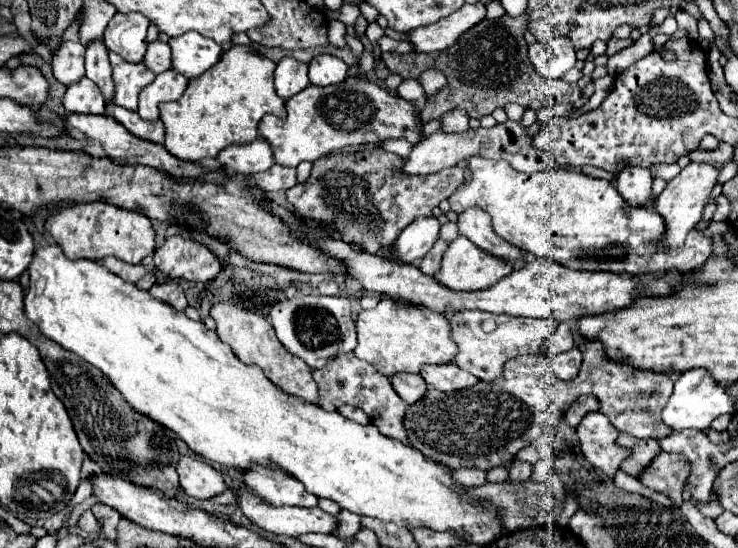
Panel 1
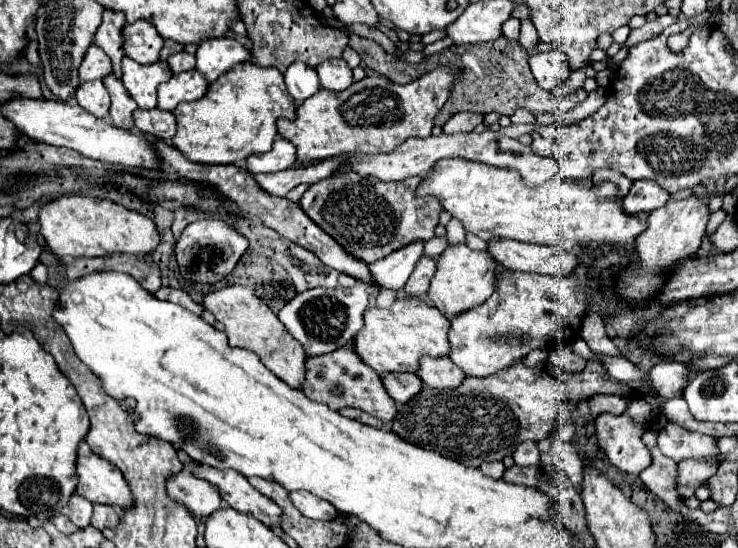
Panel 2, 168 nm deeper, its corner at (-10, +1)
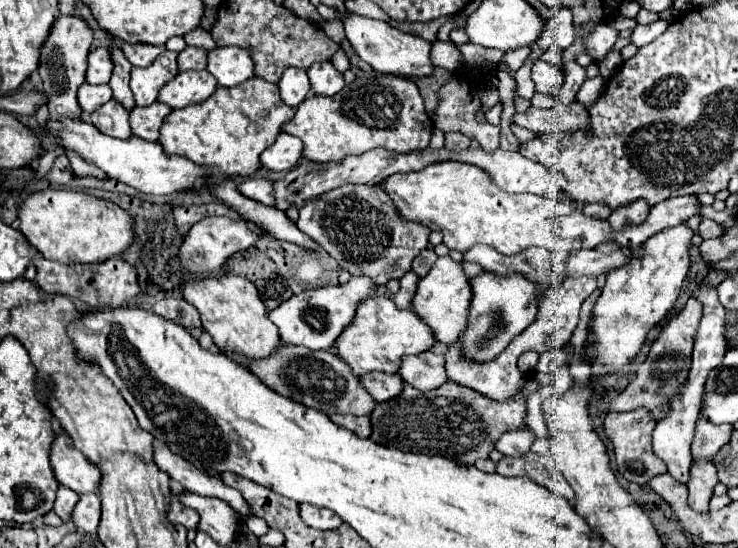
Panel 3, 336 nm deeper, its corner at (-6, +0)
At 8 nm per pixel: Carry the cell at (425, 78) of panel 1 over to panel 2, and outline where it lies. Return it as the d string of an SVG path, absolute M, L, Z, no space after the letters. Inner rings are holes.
M434 69L408 85L396 85L386 77L364 77L340 93L320 89L296 107L296 119L278 119L278 133L296 145L298 163L310 165L340 153L388 153L410 137L430 137L434 117L448 101L458 71Z

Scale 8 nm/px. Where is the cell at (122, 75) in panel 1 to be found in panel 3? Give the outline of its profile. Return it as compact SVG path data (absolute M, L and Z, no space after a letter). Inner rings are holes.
M166 50L156 58L156 62L148 68L132 68L130 88L136 100L136 106L150 106L156 102L158 92L164 84L168 84L178 74L176 52Z

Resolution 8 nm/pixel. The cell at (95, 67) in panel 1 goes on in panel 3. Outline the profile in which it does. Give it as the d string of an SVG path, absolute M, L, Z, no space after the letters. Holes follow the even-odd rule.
M110 100L104 106L100 106L90 116L90 122L102 134L108 134L108 136L114 136L114 138L120 138L120 140L126 140L126 138L132 136L130 124L128 124L128 112L116 100Z

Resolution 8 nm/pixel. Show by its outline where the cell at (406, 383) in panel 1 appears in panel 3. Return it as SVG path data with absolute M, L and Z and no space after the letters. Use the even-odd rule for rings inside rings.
M370 372L358 378L360 384L364 386L364 390L368 394L372 394L372 398L376 402L386 402L394 396L398 396L402 392L402 378L398 374L382 374L382 372Z

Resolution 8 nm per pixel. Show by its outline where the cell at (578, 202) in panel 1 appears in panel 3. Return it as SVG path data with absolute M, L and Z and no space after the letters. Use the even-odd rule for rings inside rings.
M454 160L430 164L418 172L394 174L384 178L380 186L386 190L402 218L424 224L430 230L438 230L442 234L442 244L458 252L466 252L476 244L486 244L502 254L516 254L526 246L542 244L572 252L574 248L594 248L596 244L610 238L620 246L640 246L656 232L668 226L678 226L694 214L700 214L698 196L690 194L668 198L651 207L648 220L642 226L624 226L622 230L612 230L608 220L584 216L574 208L572 202L558 202L532 194L508 194L494 184L486 170Z

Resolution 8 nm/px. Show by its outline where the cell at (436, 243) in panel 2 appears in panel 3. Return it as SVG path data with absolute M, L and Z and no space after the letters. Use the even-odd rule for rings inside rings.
M424 250L422 254L418 254L416 258L414 258L414 262L412 262L412 270L414 270L414 274L418 276L418 278L422 278L422 276L426 276L428 272L430 272L430 268L432 268L432 262L436 260L438 256L434 254L434 250Z

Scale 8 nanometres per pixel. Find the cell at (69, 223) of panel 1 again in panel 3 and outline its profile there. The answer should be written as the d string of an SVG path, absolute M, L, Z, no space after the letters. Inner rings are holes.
M40 190L18 208L20 232L48 260L62 264L104 262L118 256L134 240L132 218L114 202L70 190Z

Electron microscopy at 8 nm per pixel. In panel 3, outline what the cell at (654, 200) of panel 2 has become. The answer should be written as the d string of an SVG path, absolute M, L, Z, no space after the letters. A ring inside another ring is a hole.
M638 200L638 202L632 202L628 206L622 206L622 208L614 210L608 220L610 220L610 226L614 226L614 230L618 230L618 226L644 222L646 216L648 216L648 212L650 212L648 204L642 202L642 200Z

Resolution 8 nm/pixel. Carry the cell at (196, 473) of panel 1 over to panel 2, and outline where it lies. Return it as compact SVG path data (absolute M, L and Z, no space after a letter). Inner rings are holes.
M190 461L180 473L170 477L168 493L170 497L174 497L174 501L186 505L190 513L198 519L218 511L224 503L222 503L222 497L218 497L218 489L214 489L214 485L210 485L208 481L202 481L200 477L194 477L196 467L198 463Z

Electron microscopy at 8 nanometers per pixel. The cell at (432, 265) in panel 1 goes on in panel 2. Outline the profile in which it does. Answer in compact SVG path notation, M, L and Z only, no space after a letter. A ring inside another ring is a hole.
M422 257L422 261L418 261L414 273L410 275L408 283L404 285L404 293L406 295L412 295L412 297L420 297L420 295L426 295L428 291L428 285L430 285L430 277L436 269L436 259L432 257Z

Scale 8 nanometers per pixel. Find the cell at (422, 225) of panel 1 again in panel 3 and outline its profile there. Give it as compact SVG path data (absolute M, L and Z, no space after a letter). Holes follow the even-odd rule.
M352 276L348 284L342 286L324 286L324 288L312 288L304 290L274 310L268 312L268 318L278 326L280 340L284 344L296 344L306 346L310 350L330 350L338 334L352 322L356 314L358 302L372 296L376 292L376 286L366 276Z

